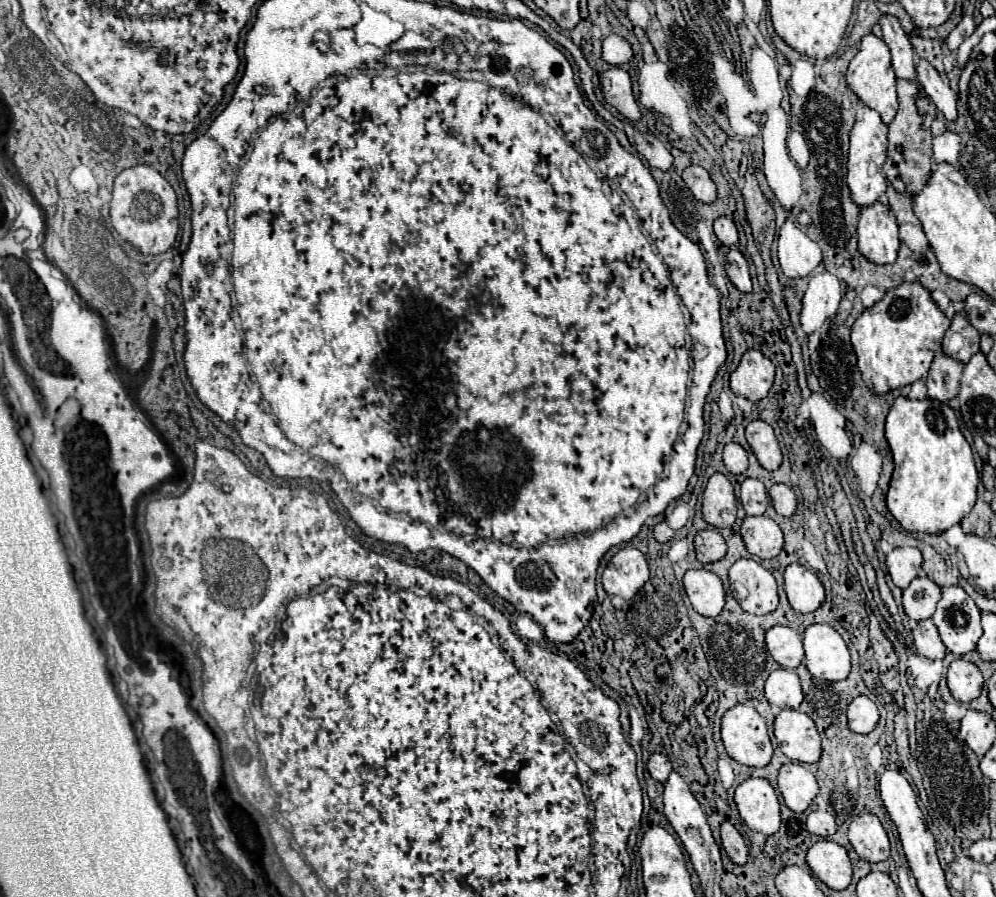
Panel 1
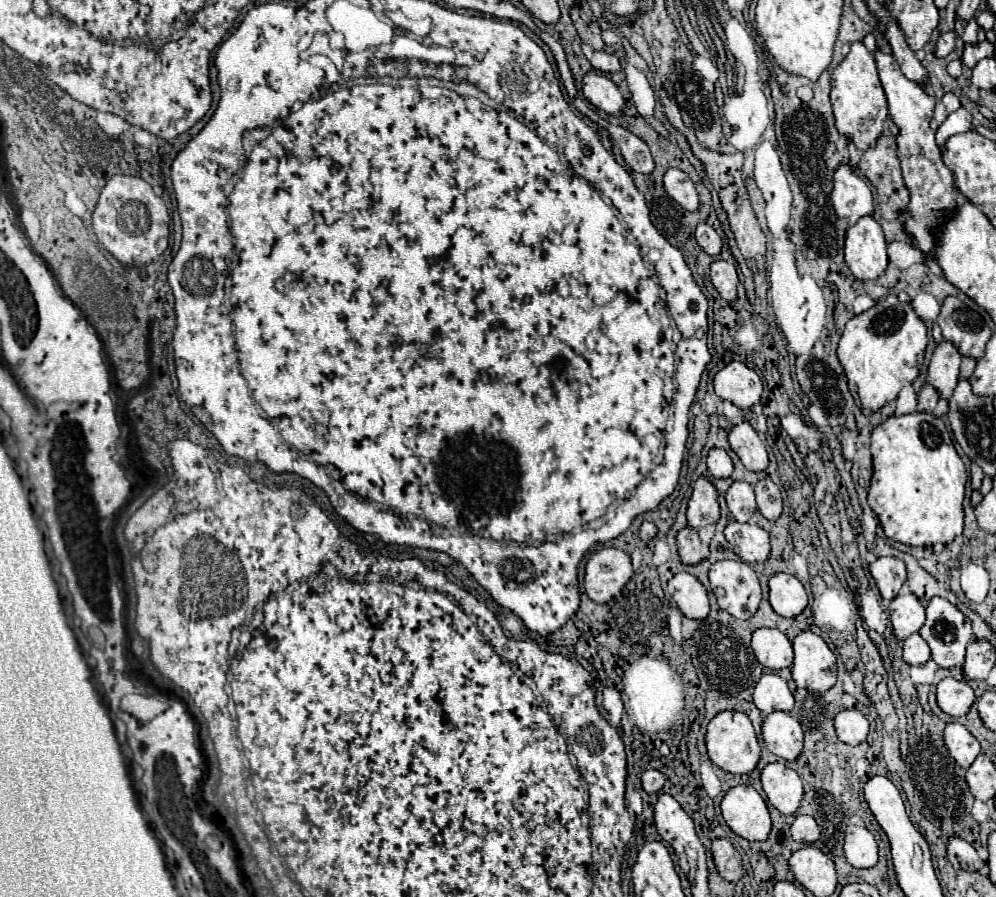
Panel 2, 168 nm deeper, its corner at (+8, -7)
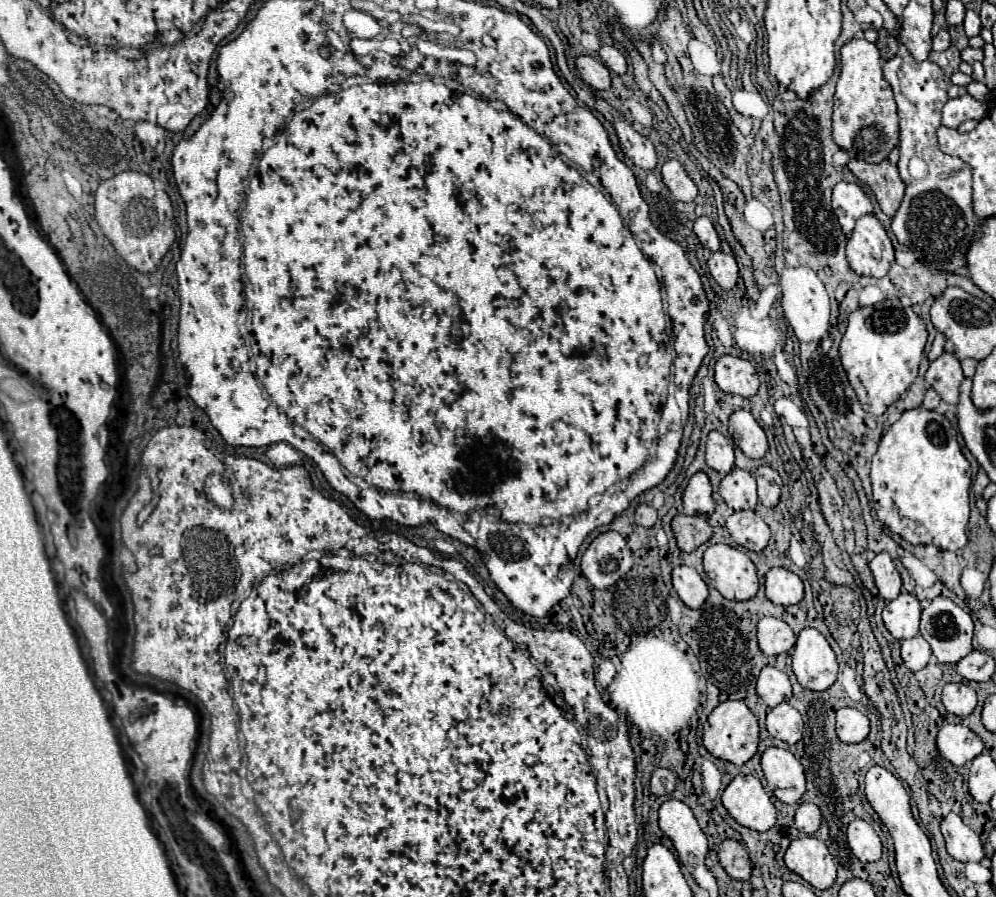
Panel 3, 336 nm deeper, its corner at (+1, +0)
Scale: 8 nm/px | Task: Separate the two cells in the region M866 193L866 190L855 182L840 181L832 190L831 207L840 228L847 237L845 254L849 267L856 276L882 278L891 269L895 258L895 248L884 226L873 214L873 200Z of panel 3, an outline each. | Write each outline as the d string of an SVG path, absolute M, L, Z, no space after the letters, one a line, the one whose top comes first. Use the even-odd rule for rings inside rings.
M840 181L832 190L831 207L845 237L850 238L856 221L864 215L873 214L873 200L866 190L855 182Z
M874 214L856 221L845 247L849 267L856 276L882 278L887 275L895 258L895 248L884 226Z

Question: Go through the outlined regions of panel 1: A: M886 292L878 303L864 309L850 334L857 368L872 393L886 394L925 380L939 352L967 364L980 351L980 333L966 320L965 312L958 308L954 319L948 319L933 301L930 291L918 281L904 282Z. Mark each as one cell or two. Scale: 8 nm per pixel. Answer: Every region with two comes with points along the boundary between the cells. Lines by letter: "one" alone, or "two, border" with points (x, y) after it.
A: two, border (951, 320), (941, 337), (940, 351)

